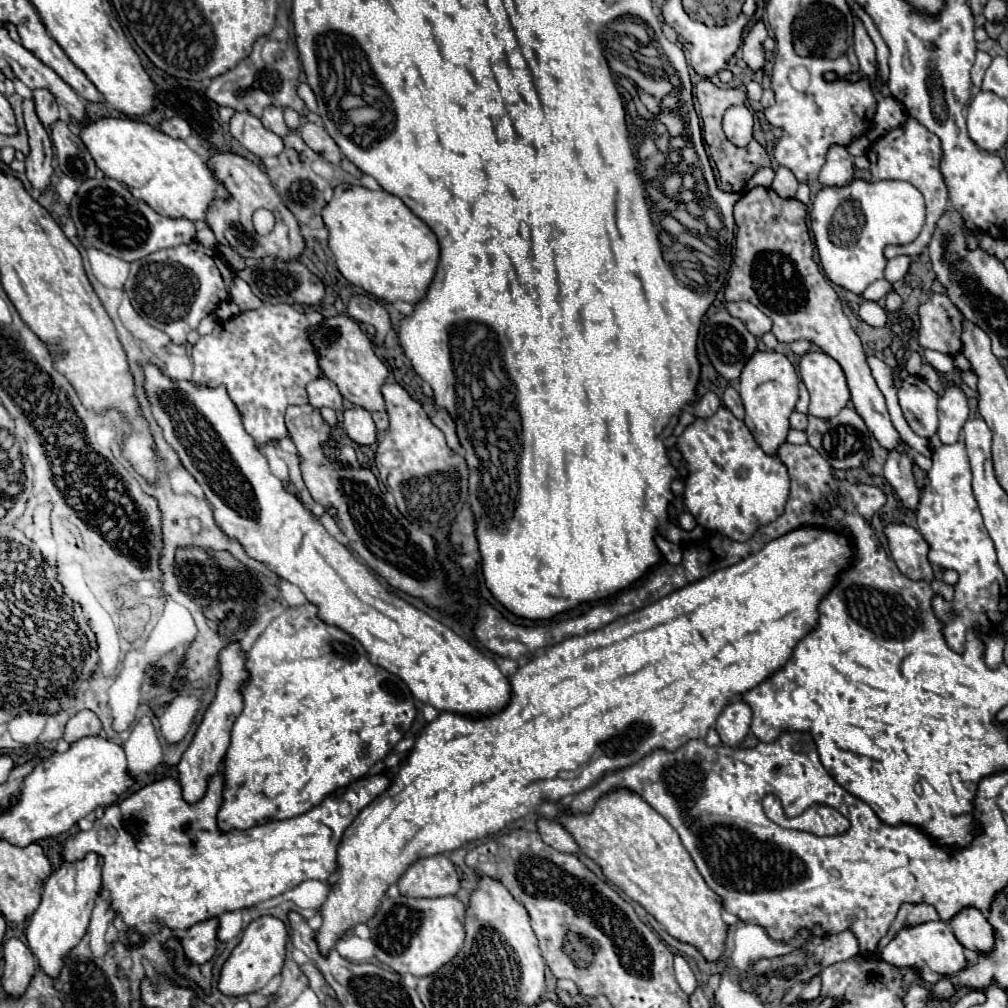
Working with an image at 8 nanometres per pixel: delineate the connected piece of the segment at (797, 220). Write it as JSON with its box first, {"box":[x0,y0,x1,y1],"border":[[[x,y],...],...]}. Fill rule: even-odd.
{"box":[724,187,902,451],"border":[[[754,187],[746,195],[740,197],[740,201],[734,207],[736,247],[734,247],[734,261],[730,267],[730,277],[726,281],[724,299],[726,301],[750,301],[752,305],[756,305],[764,315],[768,315],[772,319],[772,333],[776,335],[778,341],[792,343],[792,341],[806,339],[806,341],[818,345],[832,359],[836,359],[848,379],[848,387],[852,393],[852,403],[854,403],[856,413],[864,419],[868,431],[876,437],[876,441],[886,451],[892,451],[898,445],[902,445],[900,433],[894,429],[894,425],[890,421],[884,395],[878,389],[878,385],[872,377],[872,371],[866,363],[866,353],[862,349],[862,341],[854,333],[848,317],[842,311],[842,301],[840,301],[838,293],[832,289],[832,285],[820,273],[816,261],[812,259],[814,245],[810,241],[810,233],[806,227],[806,215],[808,215],[808,209],[804,203],[800,203],[798,199],[784,199],[784,197],[776,195],[776,191],[766,189],[766,187]]]}

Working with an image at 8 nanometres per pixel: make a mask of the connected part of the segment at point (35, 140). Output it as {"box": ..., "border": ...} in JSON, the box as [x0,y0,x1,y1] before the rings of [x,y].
{"box":[24,99,52,191],"border":[[[32,99],[24,101],[24,121],[26,121],[26,131],[28,131],[28,147],[30,153],[26,155],[26,177],[32,183],[34,189],[46,191],[52,185],[52,143],[46,133],[46,129],[40,125],[34,113],[34,103]]]}

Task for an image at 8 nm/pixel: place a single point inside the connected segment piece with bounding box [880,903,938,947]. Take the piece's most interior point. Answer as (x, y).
(910, 913)

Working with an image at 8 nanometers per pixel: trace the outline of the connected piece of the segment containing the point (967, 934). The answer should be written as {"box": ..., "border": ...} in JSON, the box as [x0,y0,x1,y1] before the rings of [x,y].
{"box":[950,907,994,953],"border":[[[964,907],[960,913],[956,913],[950,921],[950,927],[956,935],[956,939],[972,949],[972,951],[984,951],[988,953],[994,943],[992,927],[986,921],[984,913],[978,911],[976,907]]]}

